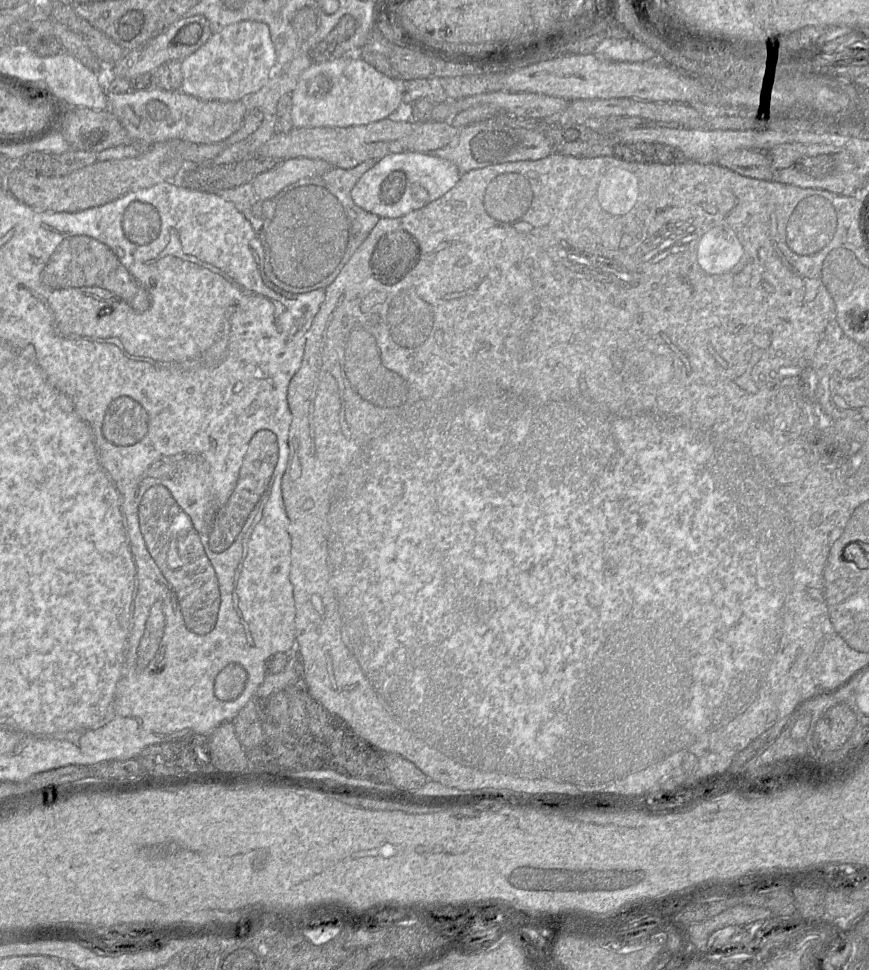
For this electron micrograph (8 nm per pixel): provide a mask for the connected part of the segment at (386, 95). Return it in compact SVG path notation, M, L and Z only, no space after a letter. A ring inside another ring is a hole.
M336 58L313 63L304 70L291 93L292 127L349 128L384 119L407 120L410 105L403 105L404 80L390 78L362 58Z

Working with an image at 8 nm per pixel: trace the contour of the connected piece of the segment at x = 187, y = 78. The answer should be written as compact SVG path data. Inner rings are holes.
M241 21L213 33L208 41L181 61L180 91L204 101L239 101L258 92L271 78L276 51L267 24Z

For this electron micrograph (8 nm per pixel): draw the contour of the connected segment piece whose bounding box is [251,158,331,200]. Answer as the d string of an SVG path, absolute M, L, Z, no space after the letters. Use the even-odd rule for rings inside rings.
M294 158L280 161L274 168L257 175L252 181L254 194L261 200L276 196L285 187L302 179L323 174L331 166L322 160Z

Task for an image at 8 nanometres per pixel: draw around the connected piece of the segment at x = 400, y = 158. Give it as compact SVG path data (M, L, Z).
M392 154L378 160L357 180L351 198L359 208L380 219L402 218L443 197L456 186L461 175L453 163L433 154Z

